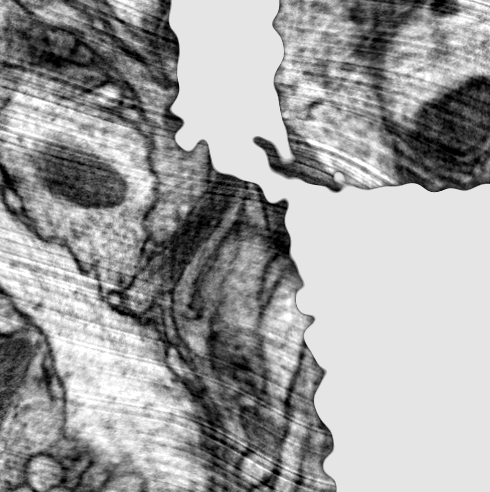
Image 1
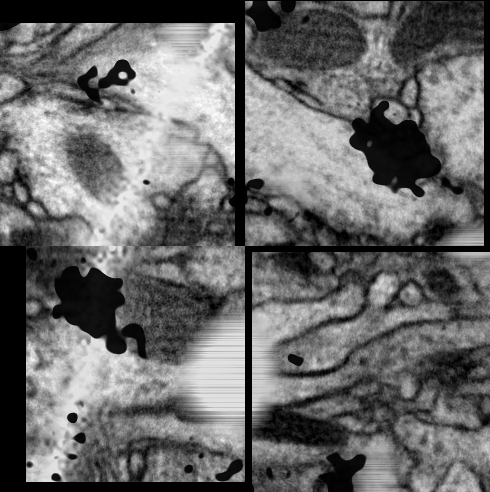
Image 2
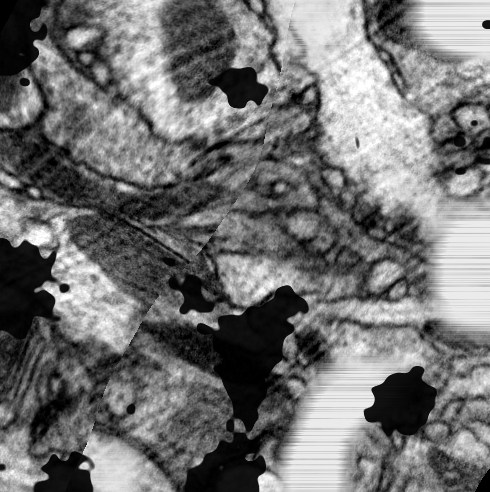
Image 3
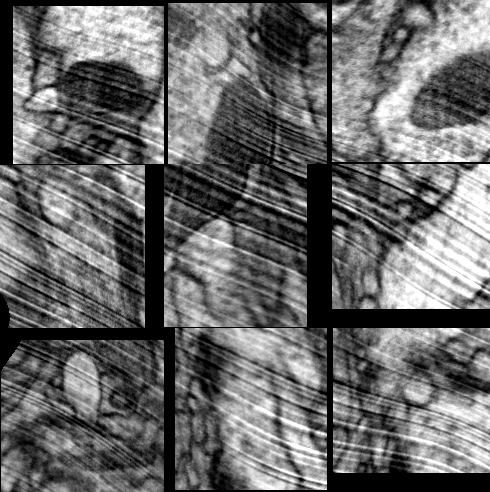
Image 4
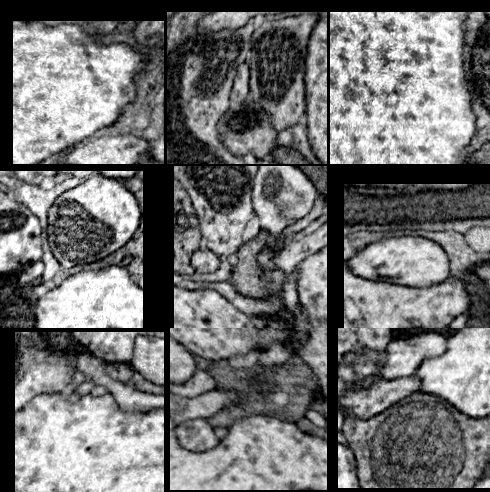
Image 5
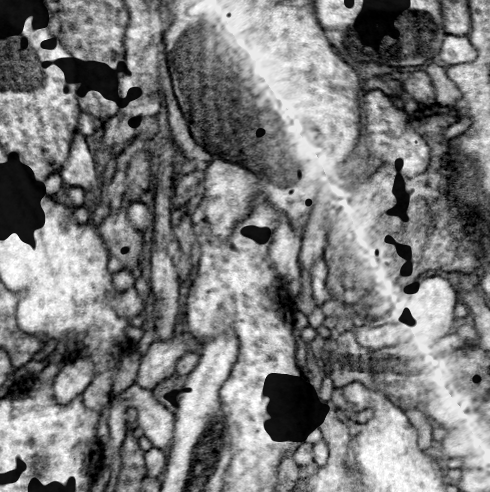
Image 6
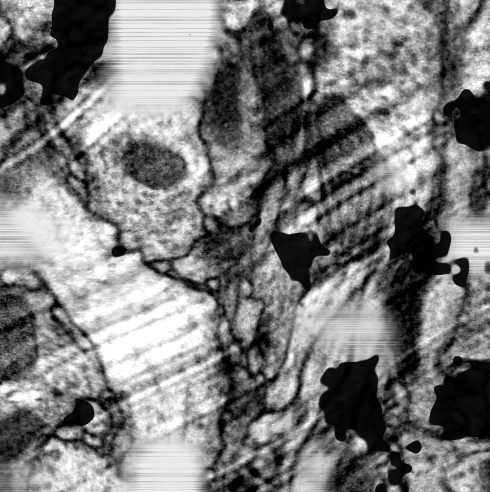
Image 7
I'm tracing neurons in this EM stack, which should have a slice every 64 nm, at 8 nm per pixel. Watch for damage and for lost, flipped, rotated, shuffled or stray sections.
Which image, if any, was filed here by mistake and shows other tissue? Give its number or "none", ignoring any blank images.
5

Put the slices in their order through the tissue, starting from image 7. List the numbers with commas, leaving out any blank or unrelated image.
7, 2, 1, 3, 4, 6

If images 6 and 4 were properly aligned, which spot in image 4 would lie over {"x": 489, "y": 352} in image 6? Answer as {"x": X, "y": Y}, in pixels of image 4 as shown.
{"x": 33, "y": 421}

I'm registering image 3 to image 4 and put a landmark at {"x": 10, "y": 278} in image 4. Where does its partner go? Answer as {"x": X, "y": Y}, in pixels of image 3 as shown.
{"x": 130, "y": 489}

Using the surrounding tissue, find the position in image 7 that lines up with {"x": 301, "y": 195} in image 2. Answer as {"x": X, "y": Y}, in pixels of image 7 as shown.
{"x": 210, "y": 351}

